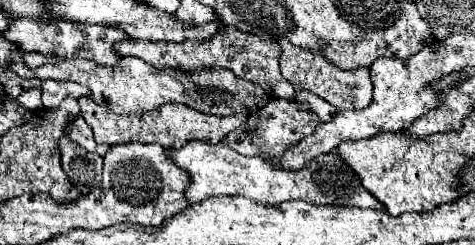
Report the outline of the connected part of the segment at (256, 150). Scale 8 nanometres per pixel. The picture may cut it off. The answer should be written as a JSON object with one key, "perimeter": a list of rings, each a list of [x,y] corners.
{"perimeter":[[[273,98],[257,114],[251,114],[241,128],[229,132],[225,136],[225,144],[243,156],[261,156],[261,158],[271,160],[271,158],[285,154],[285,150],[289,150],[293,144],[297,144],[305,136],[313,134],[319,122],[321,120],[311,112],[311,108],[307,104]]]}

